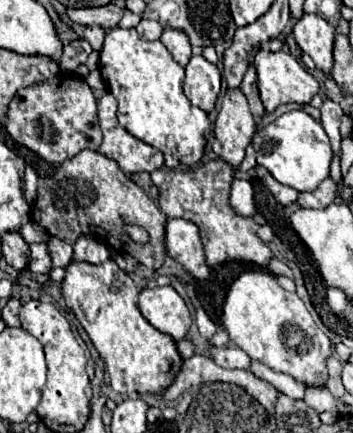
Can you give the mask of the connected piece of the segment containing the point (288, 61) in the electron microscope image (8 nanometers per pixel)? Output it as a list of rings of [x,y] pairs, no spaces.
[[[260,49],[254,57],[254,67],[258,71],[260,97],[268,113],[272,113],[282,103],[310,103],[310,99],[320,91],[318,81],[290,53],[284,53],[284,51],[272,53],[272,51]]]

